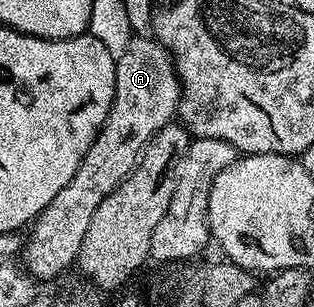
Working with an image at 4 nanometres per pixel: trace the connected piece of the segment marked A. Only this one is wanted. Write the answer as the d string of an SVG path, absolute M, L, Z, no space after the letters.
M132 37L123 54L116 58L114 67L114 103L110 105L106 122L84 160L80 160L80 168L72 176L70 185L54 197L52 204L43 208L29 227L30 238L28 234L20 258L26 273L35 280L58 278L68 266L77 263L80 244L84 244L84 232L88 232L92 212L100 208L100 200L104 200L104 196L111 194L133 172L148 140L152 140L160 128L171 125L178 113L182 87L178 84L174 59L153 37Z

